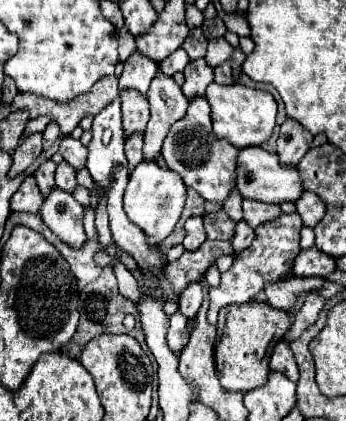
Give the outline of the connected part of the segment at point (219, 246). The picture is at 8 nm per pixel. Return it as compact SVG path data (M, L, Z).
M206 241L200 249L196 251L186 251L178 261L168 263L166 273L174 283L174 289L182 293L182 289L196 281L202 279L204 271L214 265L214 261L224 255L224 253L234 253L230 241Z

